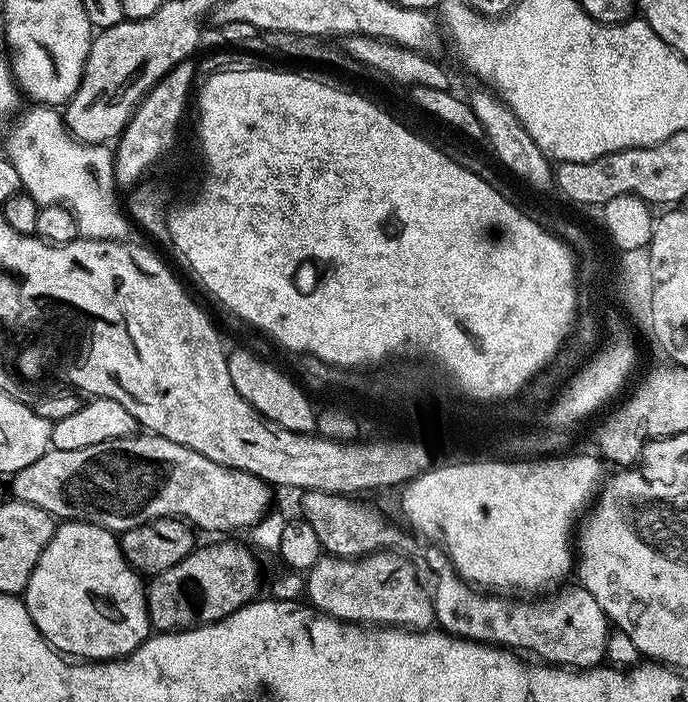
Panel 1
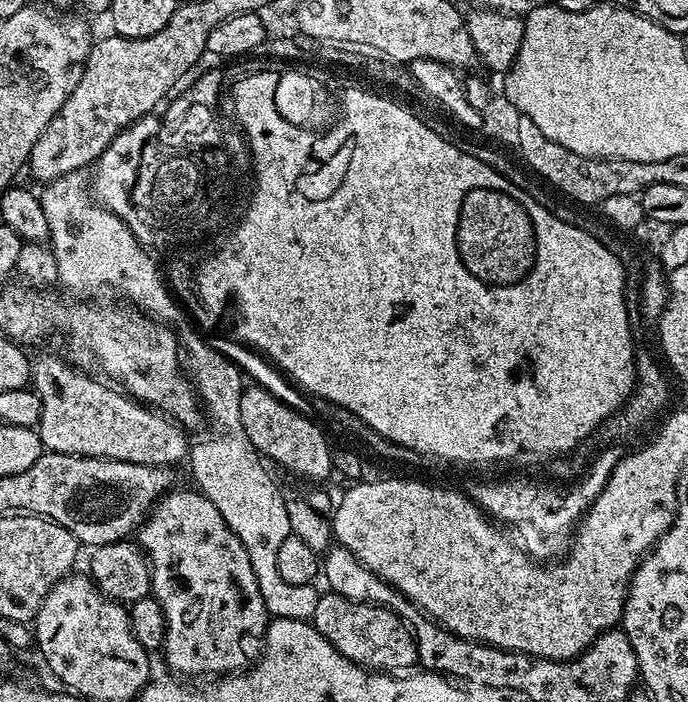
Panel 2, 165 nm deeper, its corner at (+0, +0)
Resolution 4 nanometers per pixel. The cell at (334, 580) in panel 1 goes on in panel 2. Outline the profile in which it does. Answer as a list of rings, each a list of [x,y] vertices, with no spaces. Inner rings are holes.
[[[328,590],[318,598],[318,607],[310,621],[317,630],[350,662],[360,668],[385,674],[400,674],[417,667],[416,640],[410,630],[390,609],[380,604],[350,602],[342,594]]]

